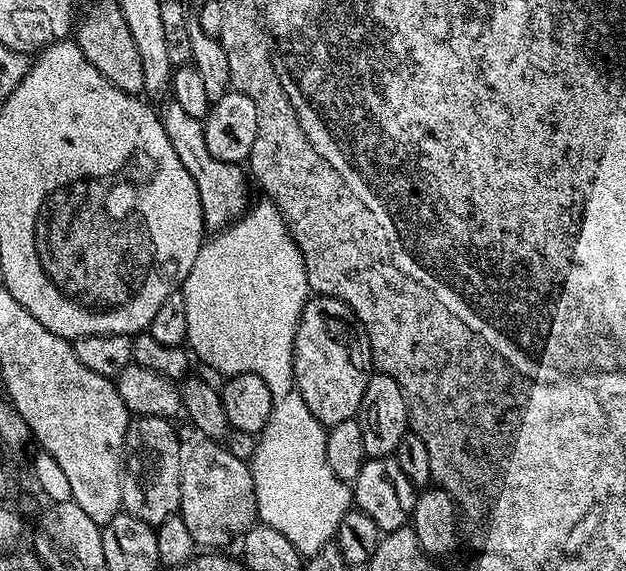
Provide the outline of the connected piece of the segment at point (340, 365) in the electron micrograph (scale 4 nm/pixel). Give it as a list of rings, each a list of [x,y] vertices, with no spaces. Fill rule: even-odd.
[[[328,295],[308,298],[295,334],[293,373],[297,389],[301,397],[305,397],[305,405],[309,405],[309,413],[313,413],[313,417],[317,417],[324,428],[330,429],[341,421],[349,421],[358,416],[361,397],[365,397],[365,385],[373,374],[373,364],[365,329],[349,305]]]

